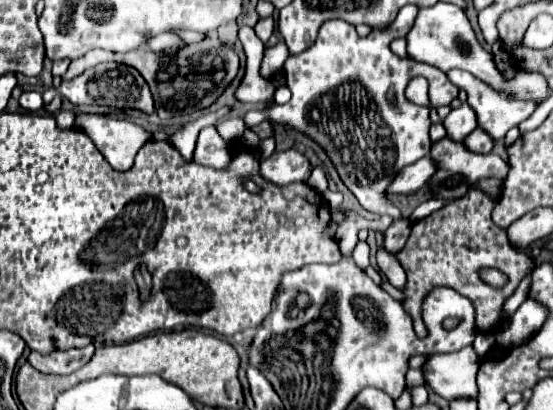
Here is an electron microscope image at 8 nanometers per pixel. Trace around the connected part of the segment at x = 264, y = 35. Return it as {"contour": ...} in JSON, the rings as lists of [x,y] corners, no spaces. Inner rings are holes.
{"contour":[[[272,16],[261,18],[254,27],[256,35],[263,43],[267,43],[274,31],[274,19]]]}

